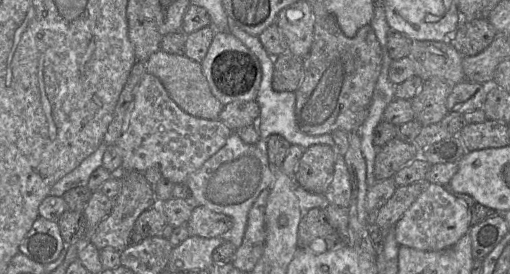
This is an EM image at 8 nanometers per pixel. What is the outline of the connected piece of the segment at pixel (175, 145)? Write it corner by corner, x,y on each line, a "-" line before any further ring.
146,72
137,86
128,127
115,145
121,150
122,171
145,172
158,167
163,178
184,184
190,174
225,145
232,132
220,120
202,119
184,112
170,98
161,81

